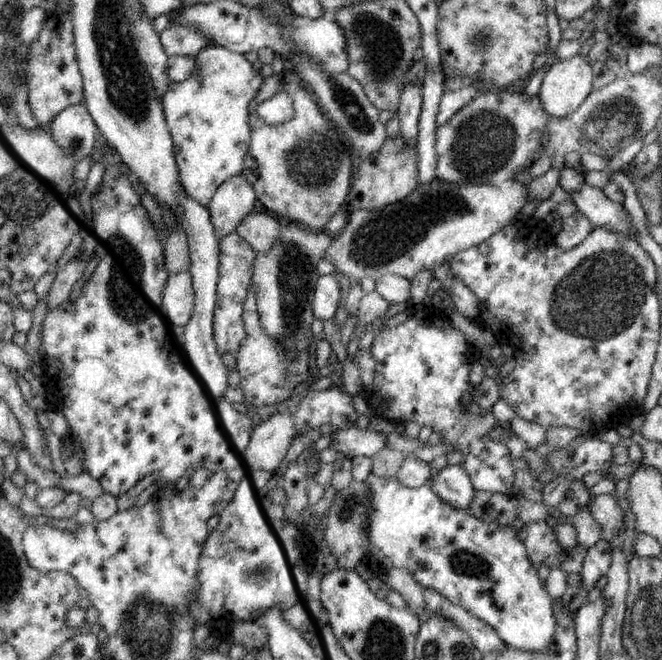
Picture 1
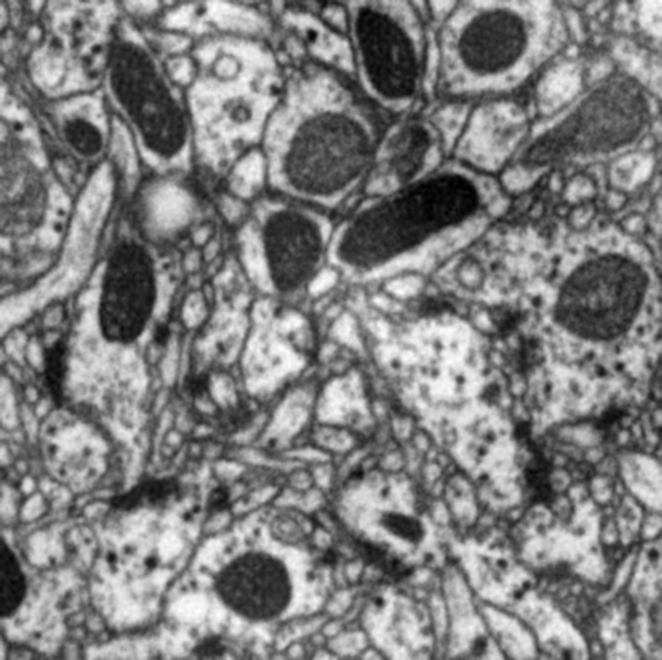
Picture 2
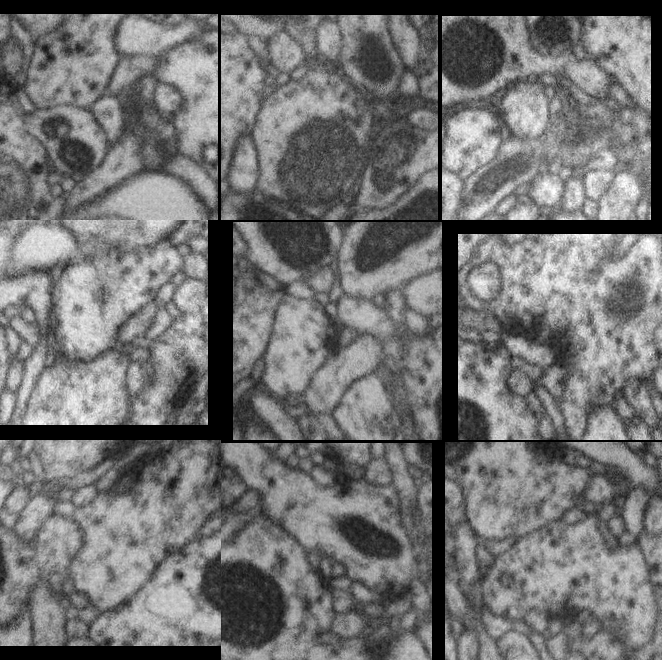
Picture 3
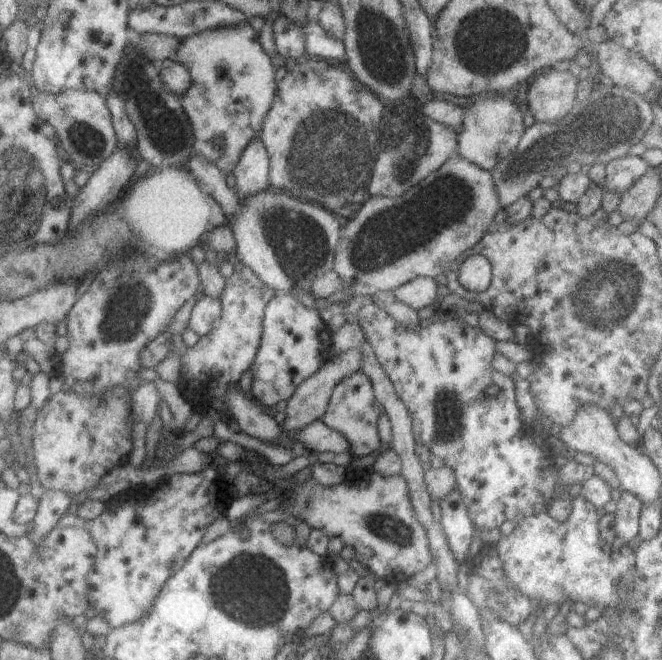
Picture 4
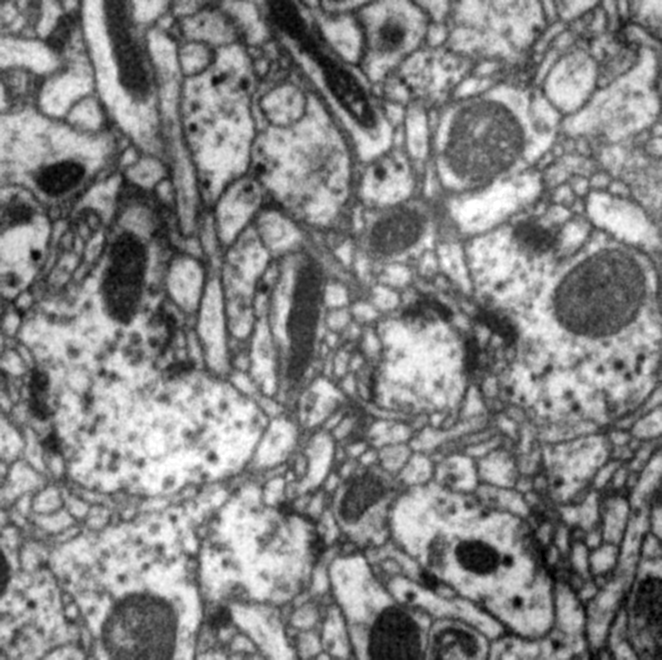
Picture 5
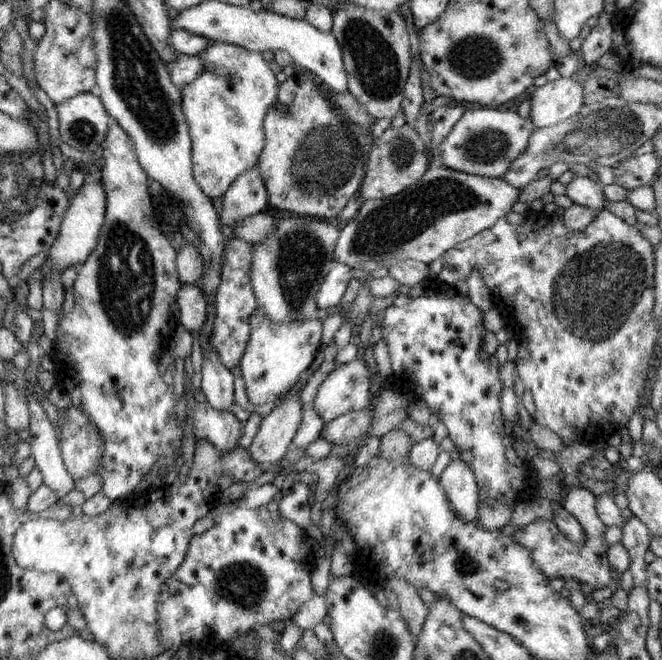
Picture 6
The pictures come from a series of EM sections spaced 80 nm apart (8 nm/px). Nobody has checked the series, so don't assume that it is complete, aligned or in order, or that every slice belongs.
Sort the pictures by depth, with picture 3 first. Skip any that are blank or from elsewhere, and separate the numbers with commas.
3, 4, 2, 6, 1, 5

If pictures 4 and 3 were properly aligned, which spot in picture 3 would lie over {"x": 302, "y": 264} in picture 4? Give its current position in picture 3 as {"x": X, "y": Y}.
{"x": 307, "y": 260}

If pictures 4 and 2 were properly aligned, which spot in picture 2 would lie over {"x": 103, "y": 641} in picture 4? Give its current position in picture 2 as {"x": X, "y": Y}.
{"x": 107, "y": 638}

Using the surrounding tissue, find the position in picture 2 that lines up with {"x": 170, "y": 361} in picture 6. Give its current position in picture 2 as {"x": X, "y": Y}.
{"x": 167, "y": 358}

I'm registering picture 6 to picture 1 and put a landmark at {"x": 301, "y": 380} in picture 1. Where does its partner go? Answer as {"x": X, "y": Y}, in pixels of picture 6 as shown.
{"x": 303, "y": 372}

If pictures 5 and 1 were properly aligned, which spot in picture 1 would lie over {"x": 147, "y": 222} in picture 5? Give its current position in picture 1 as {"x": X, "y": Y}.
{"x": 137, "y": 229}

